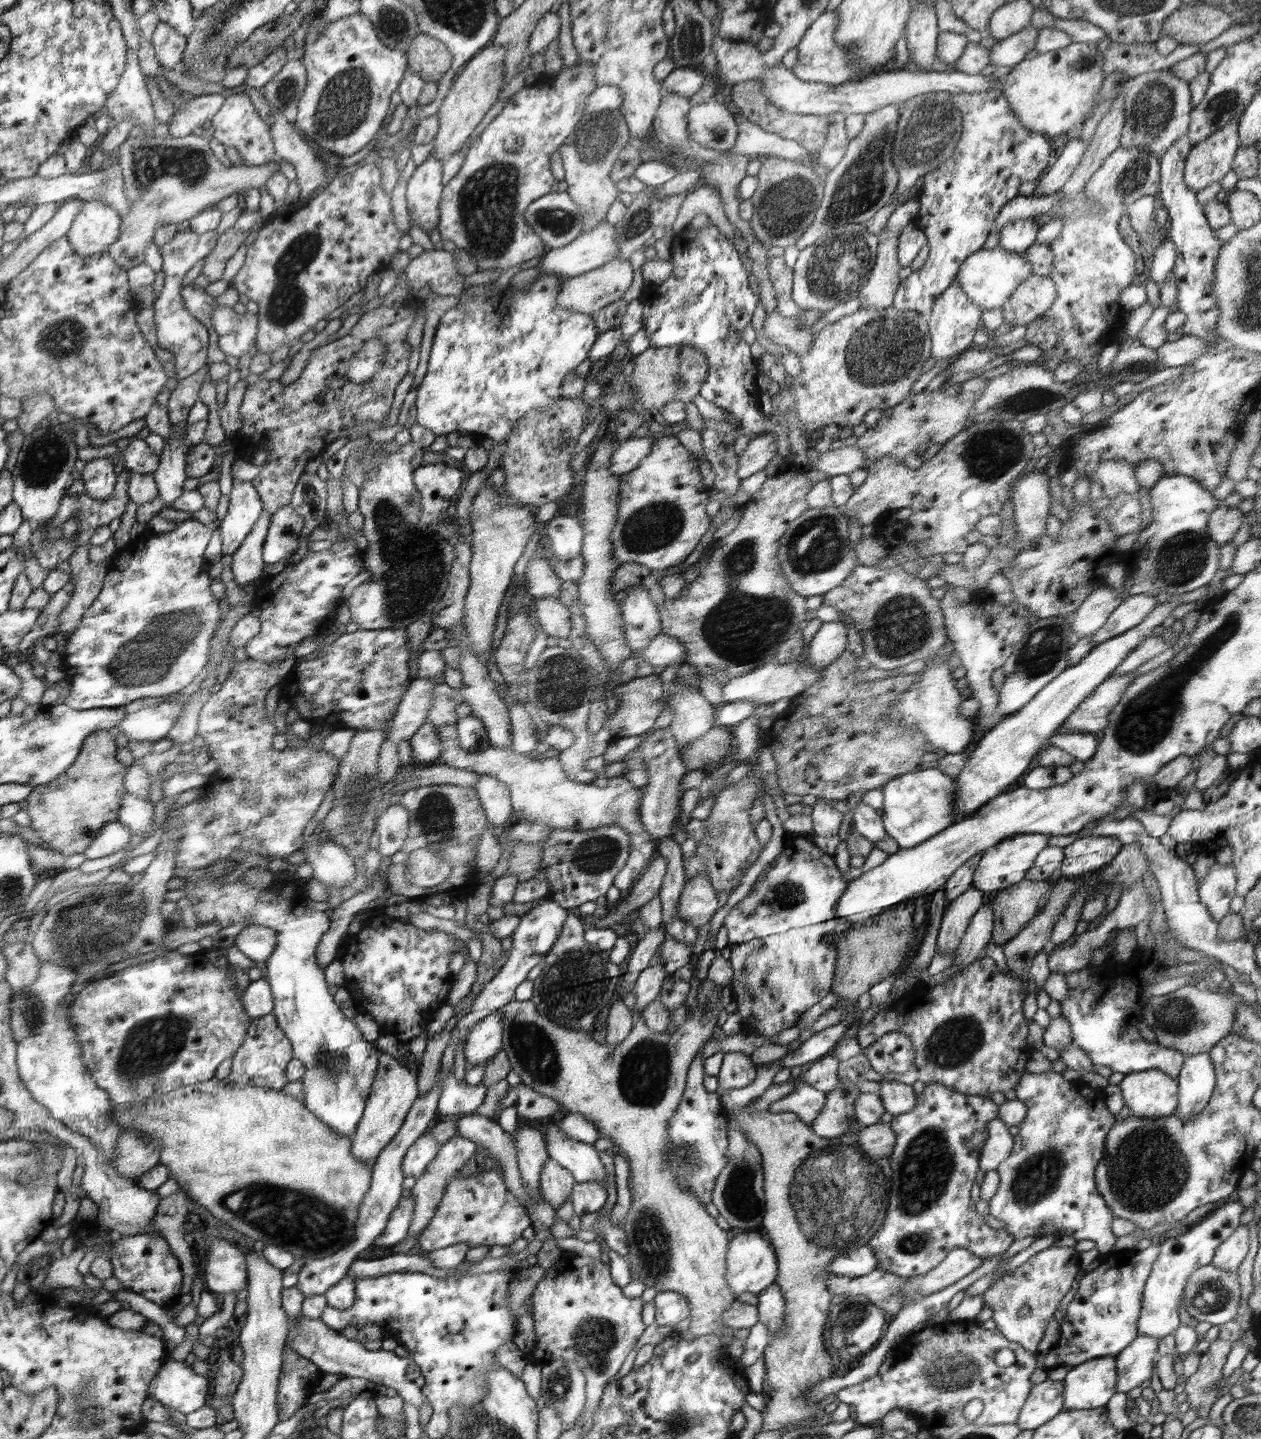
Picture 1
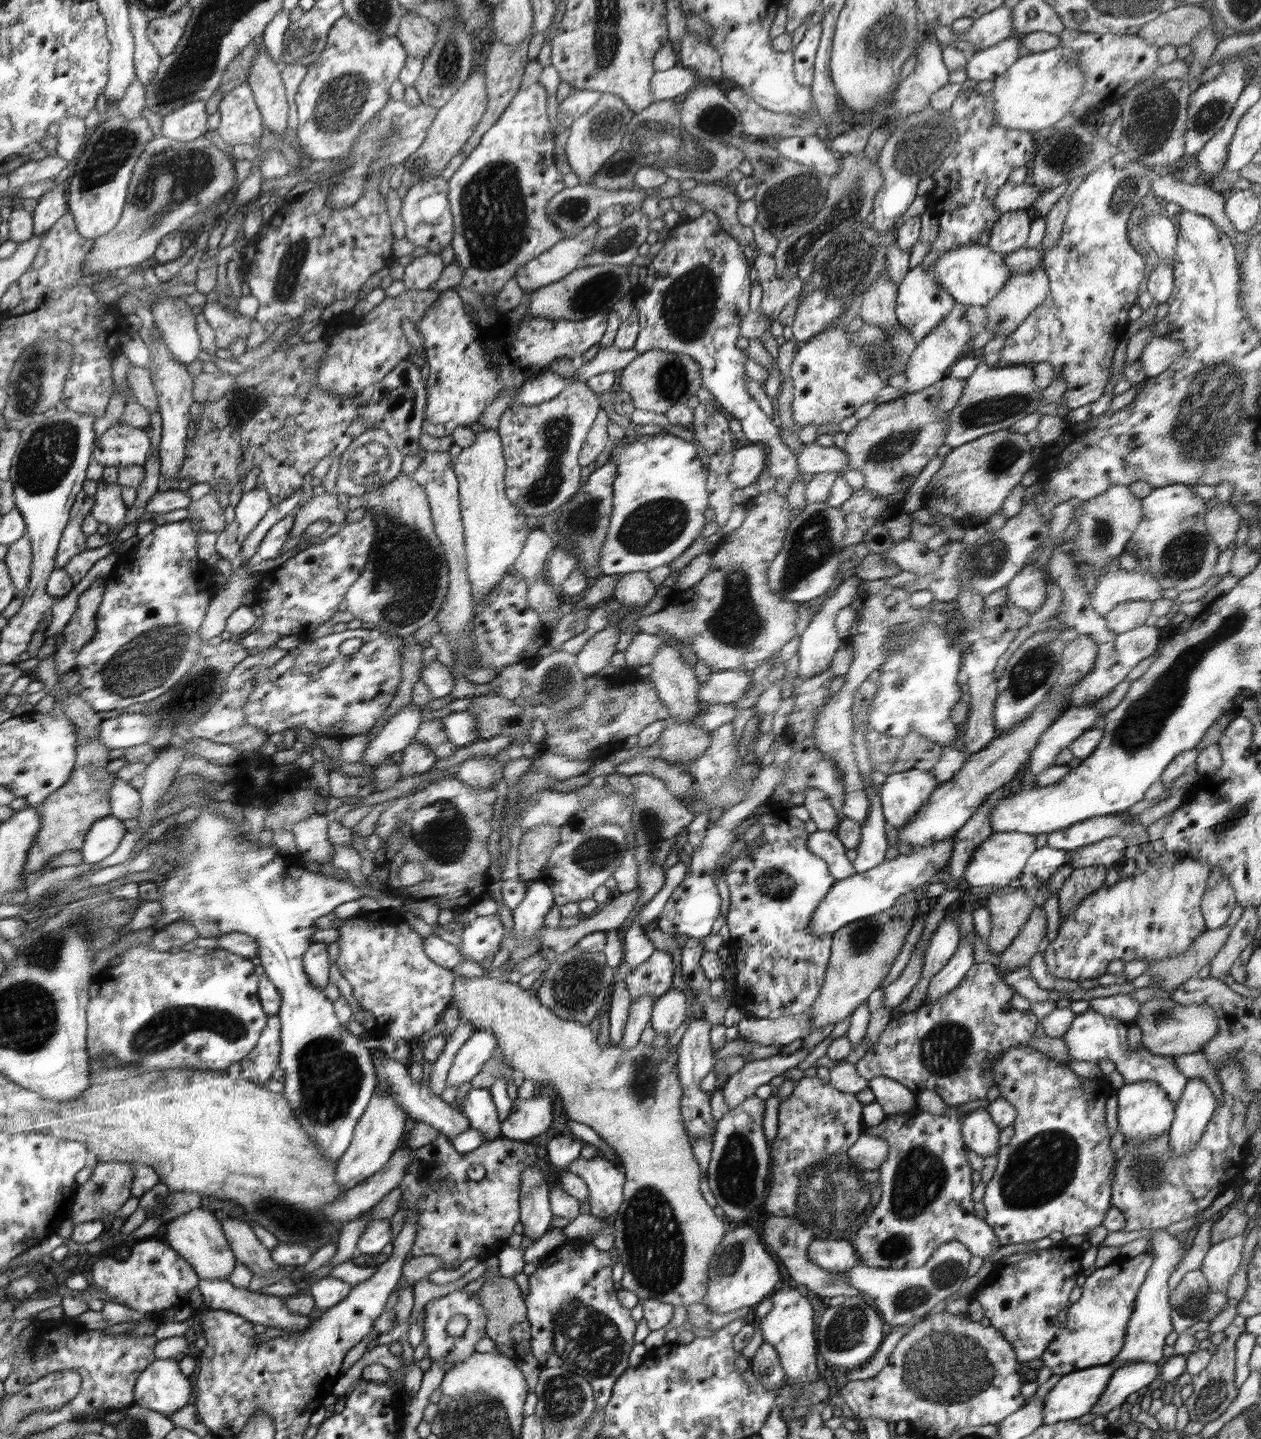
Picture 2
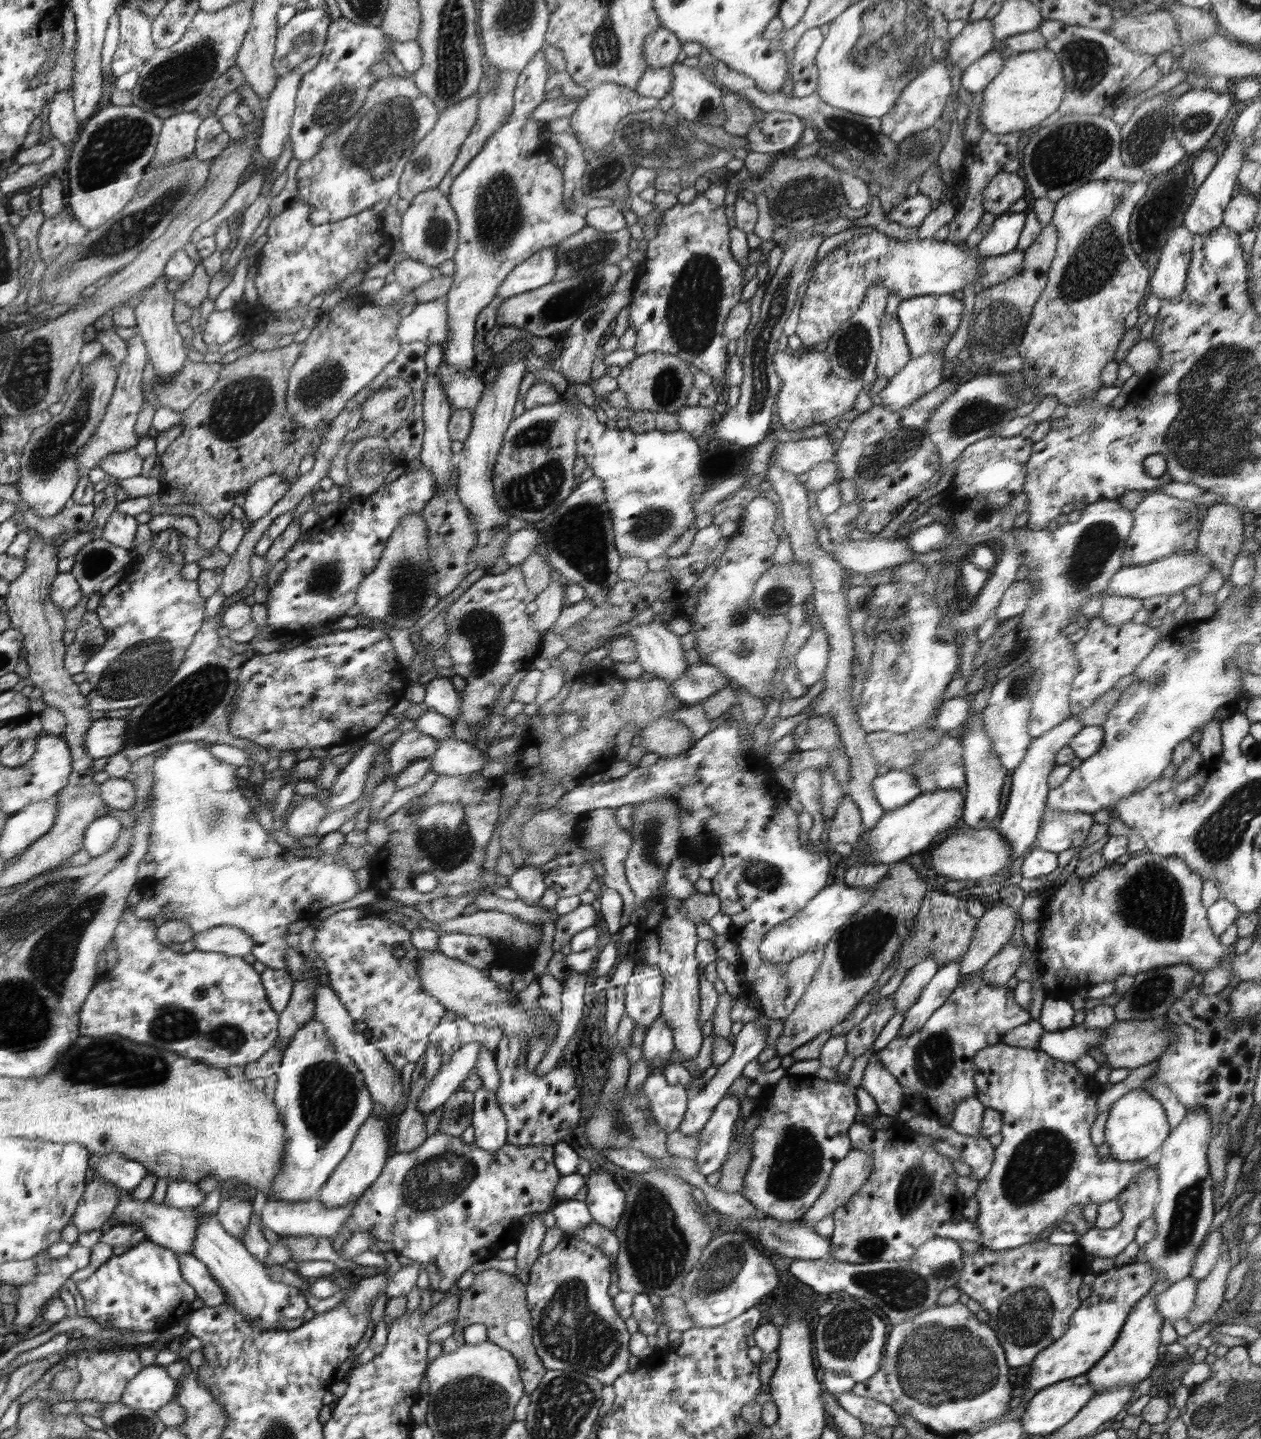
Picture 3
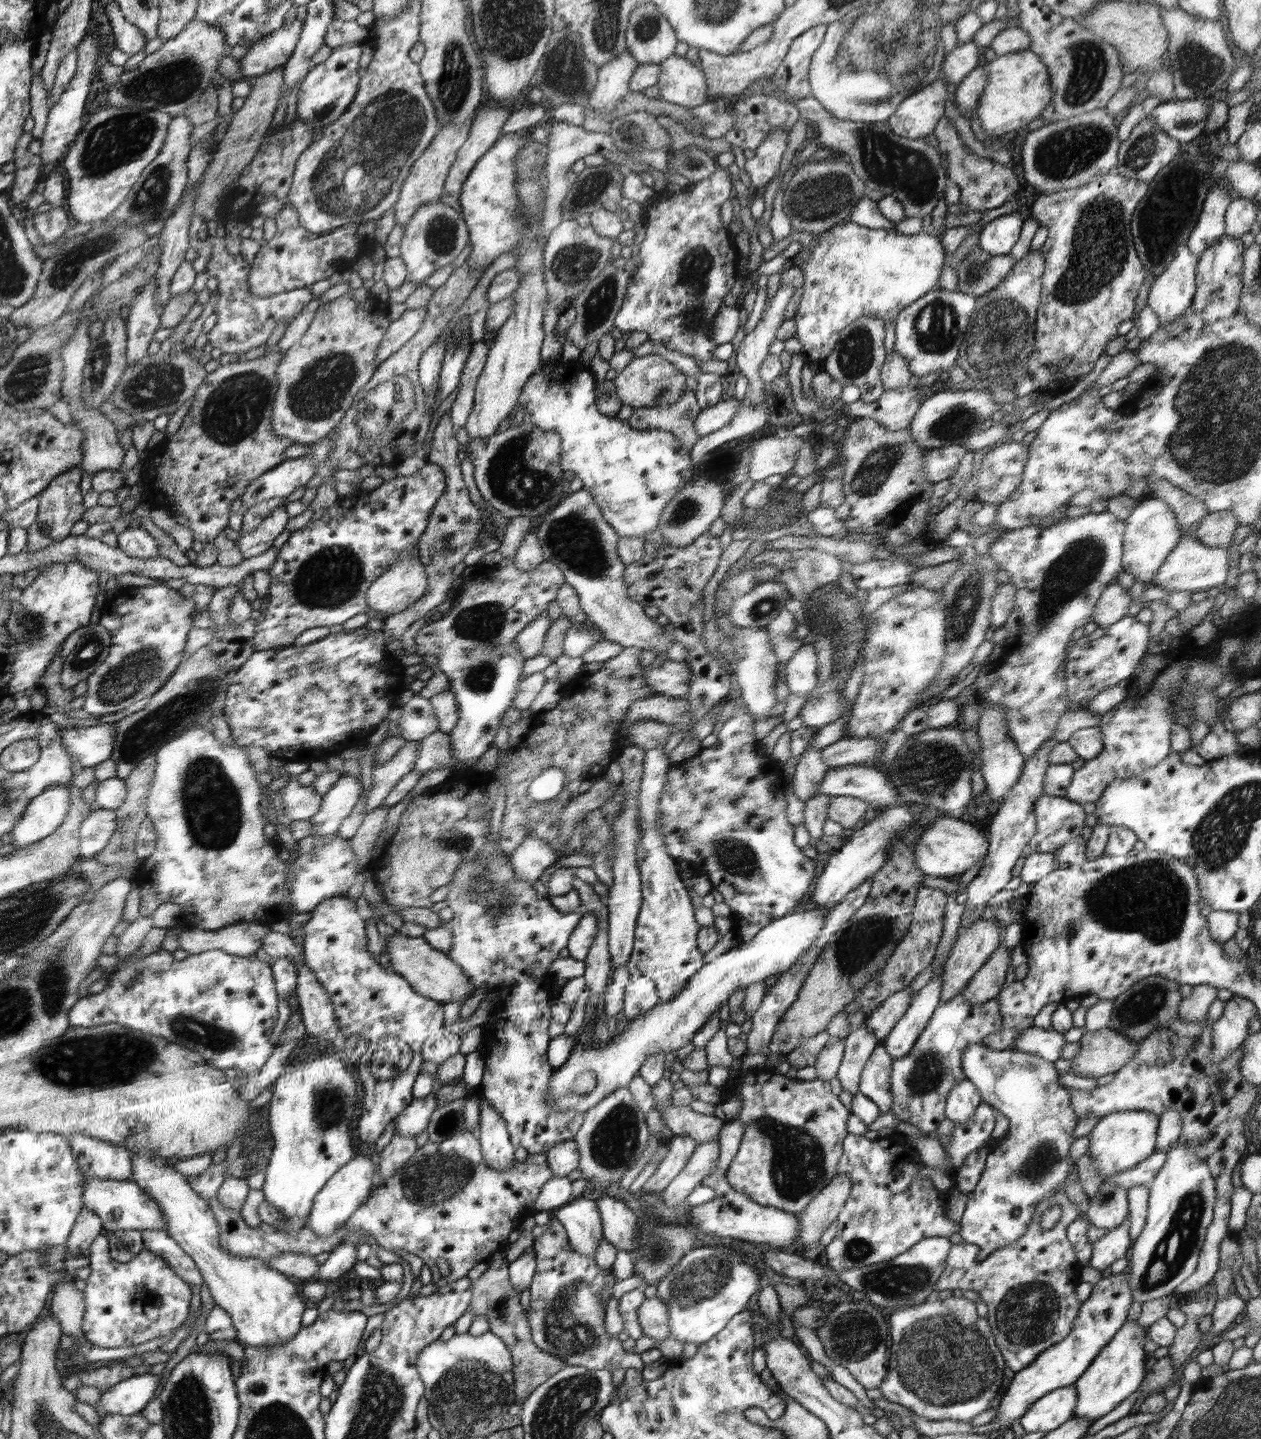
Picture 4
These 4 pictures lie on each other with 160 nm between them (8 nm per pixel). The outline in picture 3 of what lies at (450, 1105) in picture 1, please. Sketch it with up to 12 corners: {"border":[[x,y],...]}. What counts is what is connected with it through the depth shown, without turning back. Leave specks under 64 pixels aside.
{"border":[[494,1092],[473,1093],[471,1125],[479,1148],[498,1152],[507,1118]]}

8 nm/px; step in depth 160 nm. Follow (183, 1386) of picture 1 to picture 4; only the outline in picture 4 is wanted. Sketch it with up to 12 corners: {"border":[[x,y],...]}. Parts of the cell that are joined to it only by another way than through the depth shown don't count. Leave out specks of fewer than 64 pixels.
{"border":[[134,1375],[101,1393],[96,1408],[128,1416],[155,1400],[158,1375]]}

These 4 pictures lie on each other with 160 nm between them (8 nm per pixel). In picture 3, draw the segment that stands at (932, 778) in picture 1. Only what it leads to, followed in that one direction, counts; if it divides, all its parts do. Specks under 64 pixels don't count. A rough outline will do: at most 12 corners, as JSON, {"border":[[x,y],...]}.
{"border":[[892,770],[872,781],[885,811],[922,793],[916,777]]}

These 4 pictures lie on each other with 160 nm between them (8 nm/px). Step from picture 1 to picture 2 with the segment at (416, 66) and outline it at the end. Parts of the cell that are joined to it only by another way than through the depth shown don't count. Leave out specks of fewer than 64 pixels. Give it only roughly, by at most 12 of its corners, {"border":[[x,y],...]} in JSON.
{"border":[[406,9],[395,35],[407,57],[424,59],[437,28]]}

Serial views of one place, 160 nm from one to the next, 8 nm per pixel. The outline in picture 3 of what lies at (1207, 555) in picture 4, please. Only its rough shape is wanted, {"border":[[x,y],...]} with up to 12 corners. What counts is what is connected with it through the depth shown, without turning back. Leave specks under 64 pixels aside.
{"border":[[1202,553],[1123,567],[1102,595],[1181,594],[1214,568]]}

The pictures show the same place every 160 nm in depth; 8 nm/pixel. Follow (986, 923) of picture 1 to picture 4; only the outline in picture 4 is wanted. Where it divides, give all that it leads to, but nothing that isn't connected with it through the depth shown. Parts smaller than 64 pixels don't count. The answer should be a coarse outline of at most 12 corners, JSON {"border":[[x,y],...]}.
{"border":[[941,974],[913,993],[882,1042],[892,1060],[914,1048],[941,1002]]}

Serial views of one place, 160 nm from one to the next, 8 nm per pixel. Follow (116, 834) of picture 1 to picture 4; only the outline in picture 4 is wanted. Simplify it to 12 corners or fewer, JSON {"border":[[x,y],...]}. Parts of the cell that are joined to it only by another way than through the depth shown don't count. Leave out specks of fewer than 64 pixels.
{"border":[[98,809],[83,821],[84,858],[97,858],[117,828],[115,811]]}

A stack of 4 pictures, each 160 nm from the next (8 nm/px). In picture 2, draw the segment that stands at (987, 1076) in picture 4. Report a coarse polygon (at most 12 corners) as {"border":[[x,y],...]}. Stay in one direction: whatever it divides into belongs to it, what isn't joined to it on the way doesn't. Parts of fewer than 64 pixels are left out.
{"border":[[992,1061],[1015,1135],[981,1200],[1001,1246],[1103,1224],[1104,1078]]}

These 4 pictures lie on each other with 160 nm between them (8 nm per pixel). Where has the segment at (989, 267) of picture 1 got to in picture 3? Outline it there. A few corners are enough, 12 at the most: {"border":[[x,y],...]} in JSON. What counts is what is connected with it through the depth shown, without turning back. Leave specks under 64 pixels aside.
{"border":[[874,228],[815,266],[795,335],[829,341],[882,283],[902,299],[978,284],[976,248]]}

